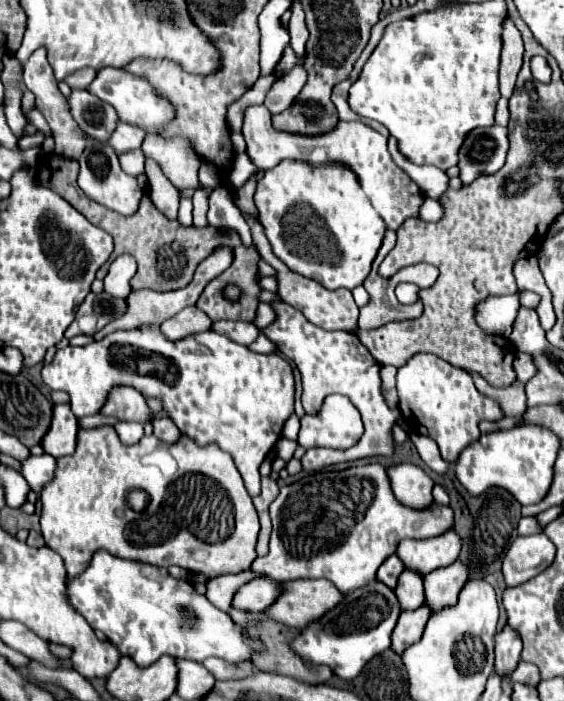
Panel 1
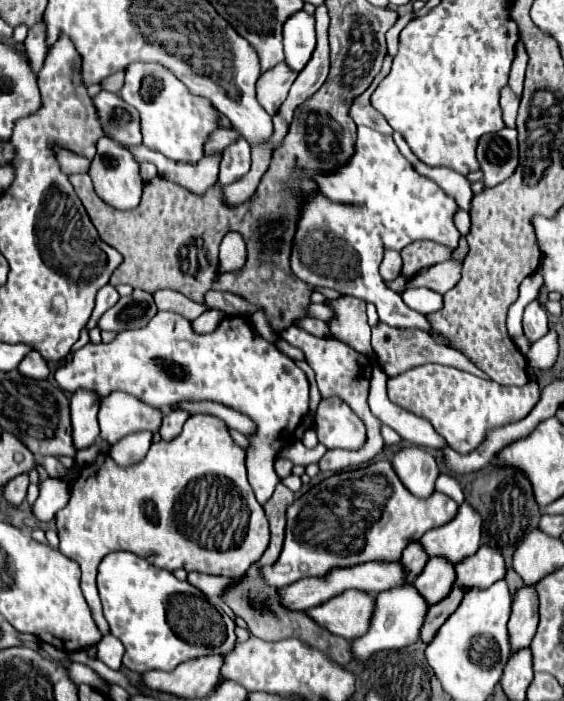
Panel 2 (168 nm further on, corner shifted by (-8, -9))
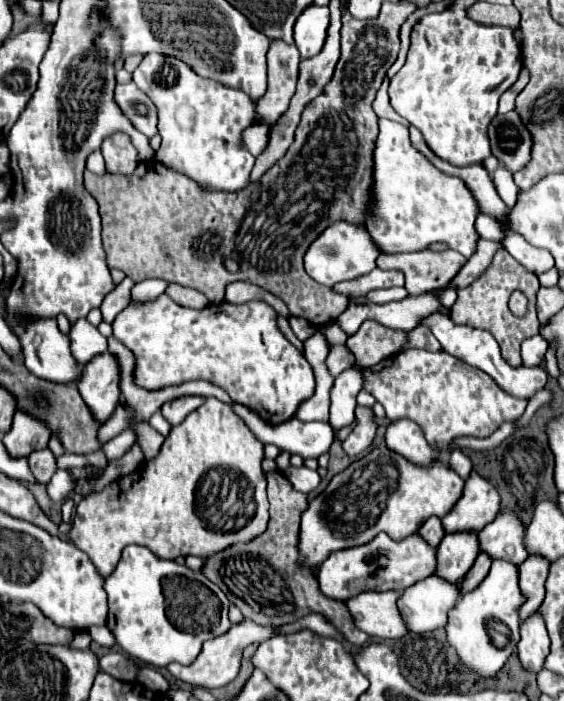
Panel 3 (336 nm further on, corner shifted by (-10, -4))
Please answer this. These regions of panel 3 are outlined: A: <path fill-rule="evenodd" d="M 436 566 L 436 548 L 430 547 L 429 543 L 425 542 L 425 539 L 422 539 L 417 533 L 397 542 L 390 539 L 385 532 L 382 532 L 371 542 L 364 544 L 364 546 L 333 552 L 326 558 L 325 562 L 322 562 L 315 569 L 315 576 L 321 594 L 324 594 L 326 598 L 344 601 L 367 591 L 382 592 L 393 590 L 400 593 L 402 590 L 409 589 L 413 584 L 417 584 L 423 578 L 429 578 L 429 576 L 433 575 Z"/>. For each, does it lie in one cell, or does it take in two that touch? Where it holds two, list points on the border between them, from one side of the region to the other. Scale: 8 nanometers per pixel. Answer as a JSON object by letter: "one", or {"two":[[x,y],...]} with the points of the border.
{"A":"one"}

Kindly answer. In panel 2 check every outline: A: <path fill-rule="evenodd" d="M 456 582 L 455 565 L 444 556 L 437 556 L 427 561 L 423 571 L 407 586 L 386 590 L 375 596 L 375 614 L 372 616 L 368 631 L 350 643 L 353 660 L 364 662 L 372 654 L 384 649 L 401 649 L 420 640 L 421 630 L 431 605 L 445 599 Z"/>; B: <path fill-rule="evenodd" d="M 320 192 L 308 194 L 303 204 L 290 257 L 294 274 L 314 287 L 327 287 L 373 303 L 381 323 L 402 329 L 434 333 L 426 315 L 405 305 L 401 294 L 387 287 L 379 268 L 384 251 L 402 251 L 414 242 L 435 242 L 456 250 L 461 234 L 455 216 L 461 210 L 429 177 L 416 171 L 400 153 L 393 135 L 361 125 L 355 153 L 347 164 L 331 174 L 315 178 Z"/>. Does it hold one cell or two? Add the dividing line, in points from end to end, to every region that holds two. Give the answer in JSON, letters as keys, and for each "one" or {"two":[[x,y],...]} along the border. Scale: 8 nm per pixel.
{"A":{"two":[[411,581],[417,591],[431,604]]},"B":{"two":[[320,193],[333,202],[372,209],[380,217],[380,241],[385,249]]}}

